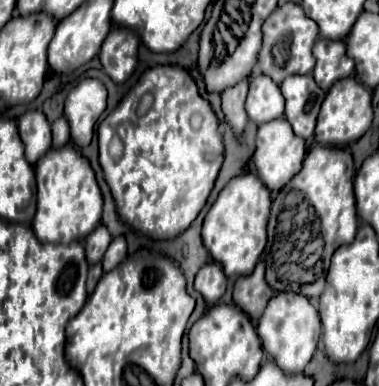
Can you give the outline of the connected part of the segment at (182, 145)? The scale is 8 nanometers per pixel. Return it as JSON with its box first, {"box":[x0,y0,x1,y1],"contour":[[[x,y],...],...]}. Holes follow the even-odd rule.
{"box":[98,65,224,239],"contour":[[[156,65],[140,75],[138,83],[124,95],[118,107],[98,125],[98,149],[100,165],[120,219],[152,239],[172,239],[190,227],[204,207],[224,159],[224,141],[218,117],[210,103],[198,93],[190,73],[178,65]],[[146,93],[154,95],[154,103],[144,115],[138,115],[140,99]]]}

